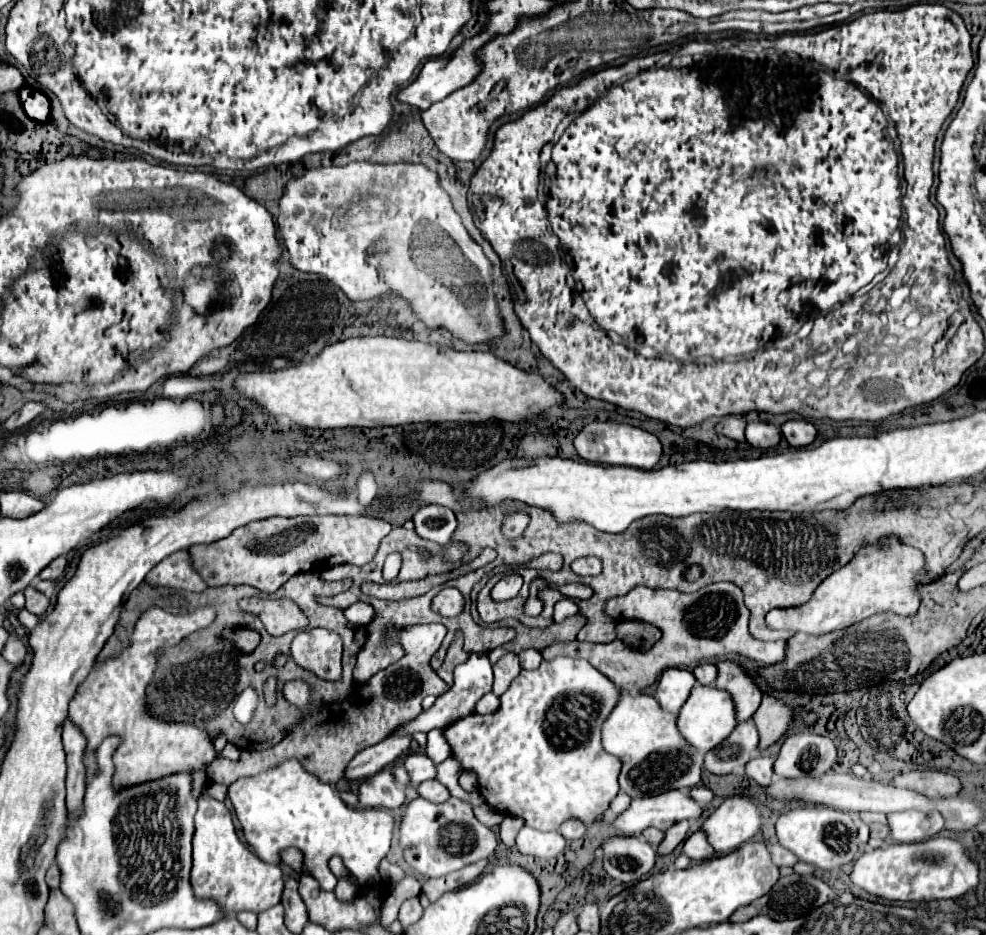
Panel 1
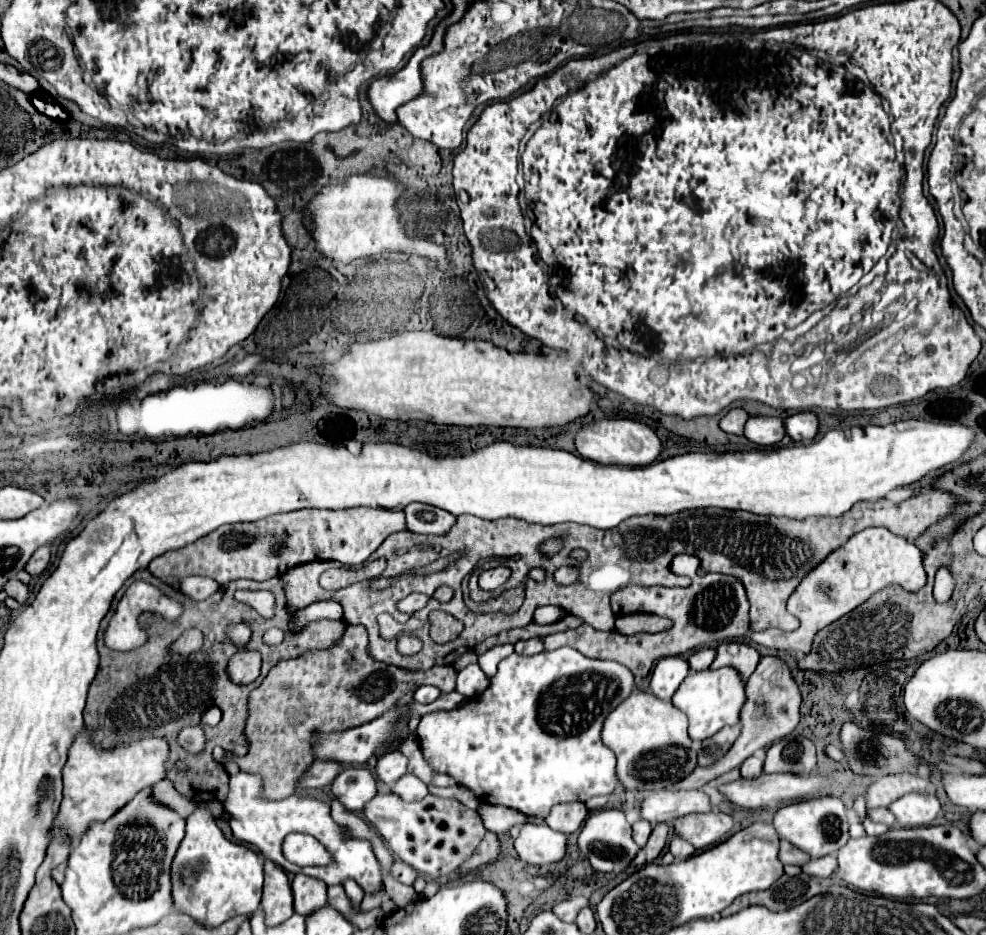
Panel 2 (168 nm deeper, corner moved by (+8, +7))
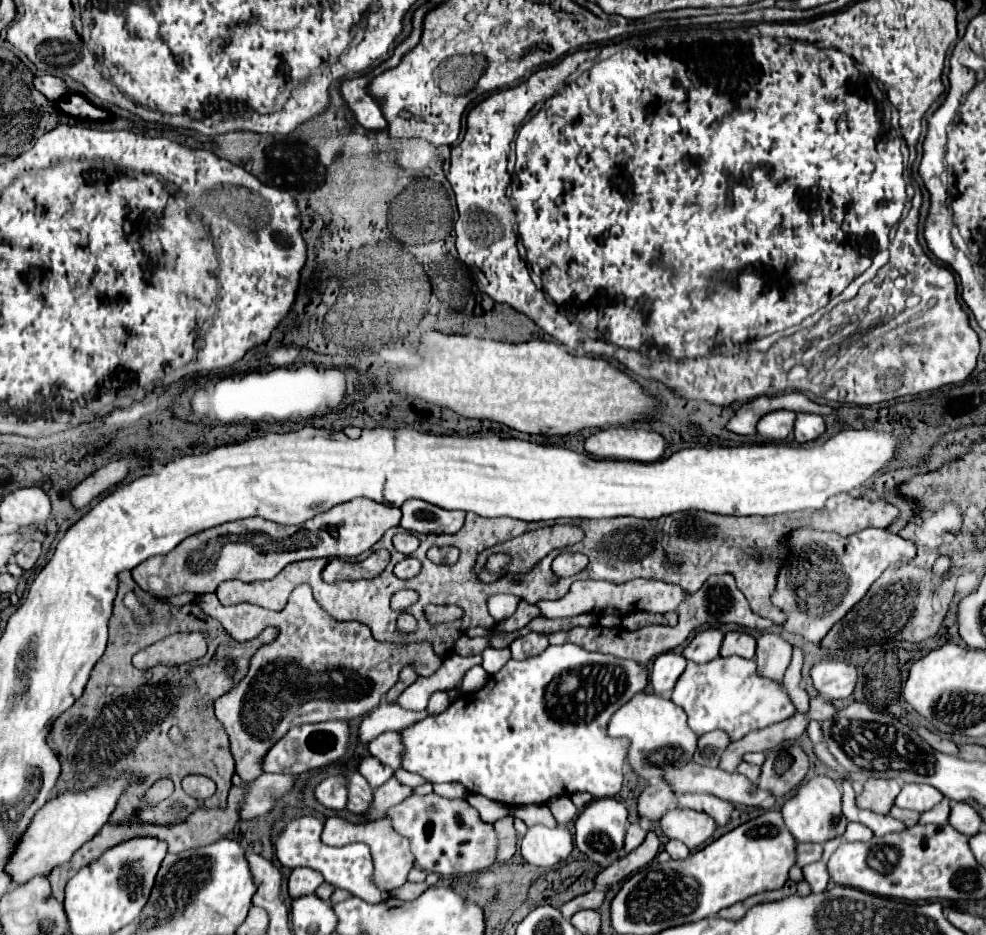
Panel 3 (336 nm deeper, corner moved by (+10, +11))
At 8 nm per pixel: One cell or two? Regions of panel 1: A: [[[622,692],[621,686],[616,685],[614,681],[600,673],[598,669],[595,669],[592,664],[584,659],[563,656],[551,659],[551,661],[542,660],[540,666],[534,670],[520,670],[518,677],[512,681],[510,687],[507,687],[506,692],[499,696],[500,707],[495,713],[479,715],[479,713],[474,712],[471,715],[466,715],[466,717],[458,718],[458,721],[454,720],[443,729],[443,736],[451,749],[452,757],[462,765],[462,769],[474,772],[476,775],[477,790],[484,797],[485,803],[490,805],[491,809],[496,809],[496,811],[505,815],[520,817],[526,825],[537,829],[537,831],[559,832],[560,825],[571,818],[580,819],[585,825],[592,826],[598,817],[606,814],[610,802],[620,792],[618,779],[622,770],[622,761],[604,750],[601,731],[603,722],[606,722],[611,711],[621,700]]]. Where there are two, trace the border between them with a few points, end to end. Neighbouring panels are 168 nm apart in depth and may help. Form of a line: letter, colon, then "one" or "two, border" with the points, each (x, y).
A: one

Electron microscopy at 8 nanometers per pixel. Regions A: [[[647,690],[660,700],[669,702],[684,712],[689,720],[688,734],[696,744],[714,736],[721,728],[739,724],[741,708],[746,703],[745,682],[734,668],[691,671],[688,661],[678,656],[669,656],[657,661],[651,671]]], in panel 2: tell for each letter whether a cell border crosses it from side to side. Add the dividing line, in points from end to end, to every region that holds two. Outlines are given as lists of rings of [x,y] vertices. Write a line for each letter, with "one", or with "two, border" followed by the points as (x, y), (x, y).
A: two, border (691, 672), (681, 682), (671, 700)

